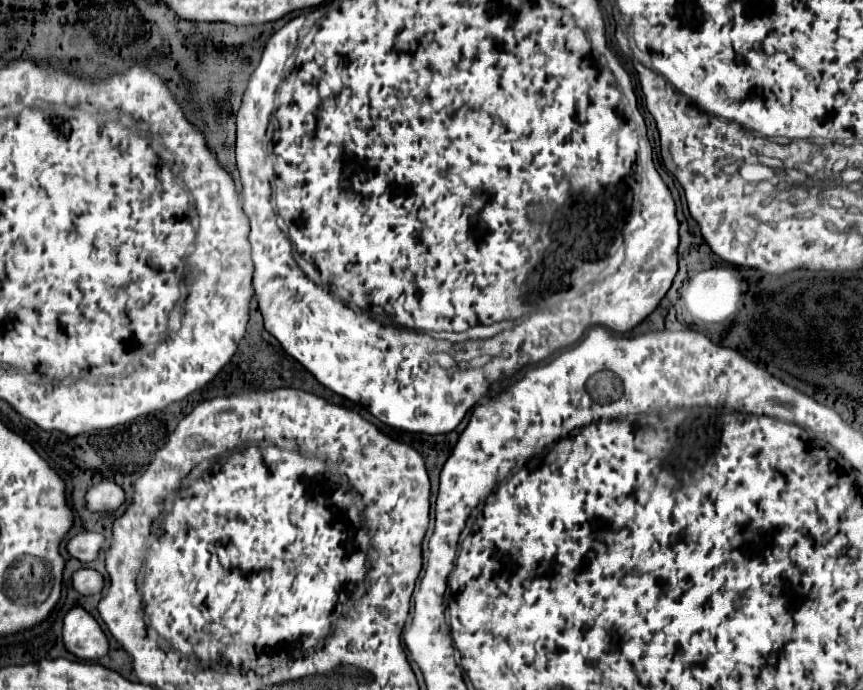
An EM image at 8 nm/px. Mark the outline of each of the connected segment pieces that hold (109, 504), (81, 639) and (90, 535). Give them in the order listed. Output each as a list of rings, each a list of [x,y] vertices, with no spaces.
[[[101,482],[89,488],[87,506],[93,512],[115,512],[125,502],[125,492],[115,482]]]
[[[73,608],[63,620],[65,648],[81,660],[97,660],[107,656],[109,640],[97,620],[83,608]]]
[[[81,532],[67,542],[69,554],[81,562],[93,562],[103,546],[105,546],[105,536],[97,532]]]

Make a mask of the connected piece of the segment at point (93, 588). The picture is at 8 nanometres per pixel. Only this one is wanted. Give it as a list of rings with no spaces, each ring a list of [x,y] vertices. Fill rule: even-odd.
[[[83,568],[73,574],[73,588],[83,596],[91,596],[91,594],[101,592],[103,584],[105,584],[105,580],[97,570]]]

